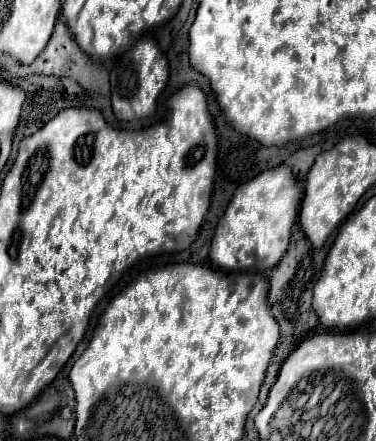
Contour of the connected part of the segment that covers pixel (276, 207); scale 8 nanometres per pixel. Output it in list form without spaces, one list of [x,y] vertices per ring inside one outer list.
[[[289,166],[265,170],[241,184],[215,228],[209,252],[211,262],[225,272],[265,272],[275,268],[287,252],[291,228],[299,214],[299,202],[301,186]]]

